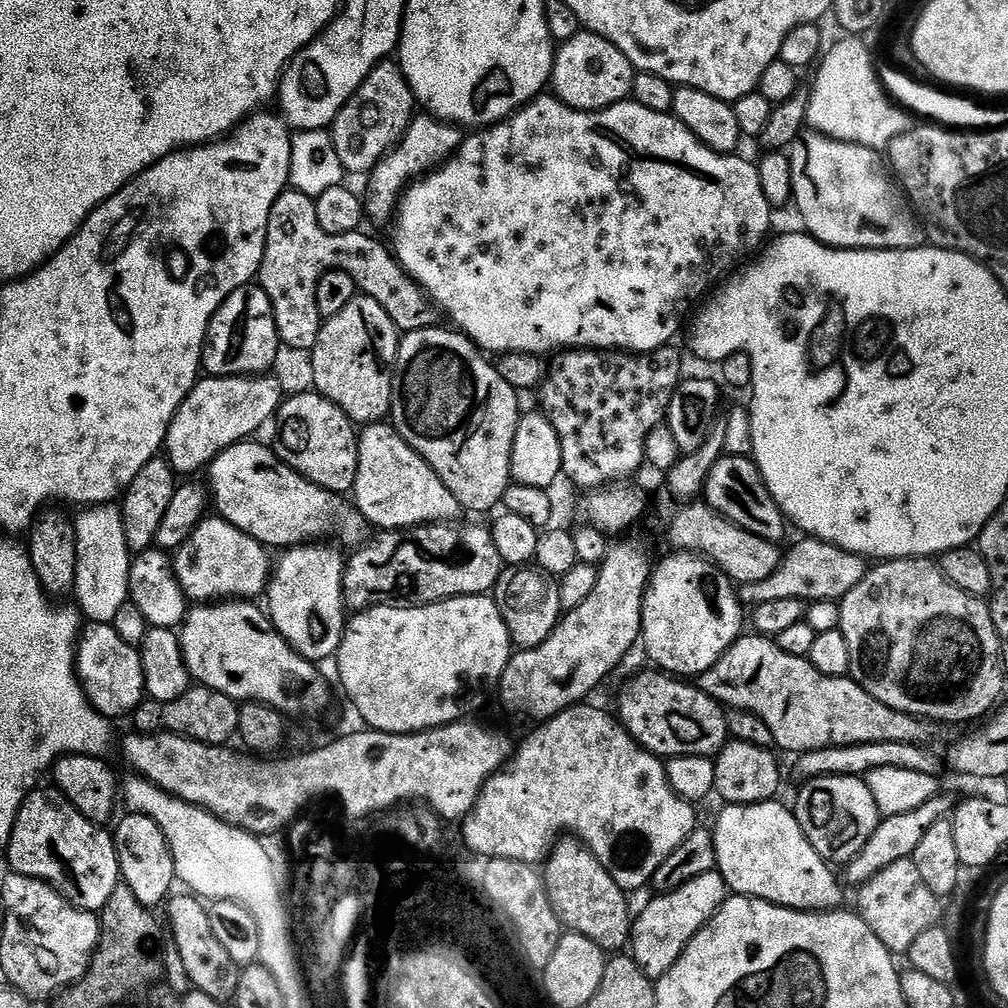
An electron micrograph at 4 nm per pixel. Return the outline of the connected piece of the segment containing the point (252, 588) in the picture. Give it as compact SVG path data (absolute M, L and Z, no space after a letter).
M212 514L202 519L191 536L181 544L174 556L177 576L184 572L184 564L196 564L188 568L188 587L184 590L196 602L212 602L217 598L263 597L270 583L269 549L238 530L219 515Z

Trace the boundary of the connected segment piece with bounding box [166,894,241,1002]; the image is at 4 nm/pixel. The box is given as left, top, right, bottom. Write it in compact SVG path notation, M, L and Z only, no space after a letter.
M173 895L166 904L168 916L172 919L172 936L176 939L177 950L180 951L177 952L178 959L188 971L195 991L205 992L221 1002L227 1001L227 996L229 999L230 993L235 989L241 969L231 960L226 948L215 937L215 930L208 921L207 907L199 899L185 895Z

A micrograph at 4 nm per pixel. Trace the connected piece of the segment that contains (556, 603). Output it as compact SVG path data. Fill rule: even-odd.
M508 566L494 584L494 599L517 649L536 648L550 638L562 619L560 586L557 577L541 572L536 566Z

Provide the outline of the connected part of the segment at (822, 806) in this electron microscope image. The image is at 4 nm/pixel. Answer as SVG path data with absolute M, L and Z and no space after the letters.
M820 776L805 783L794 800L794 808L802 808L808 816L808 824L828 844L830 862L843 866L857 856L866 846L874 830L880 825L882 813L875 796L868 788L867 779L853 776Z

